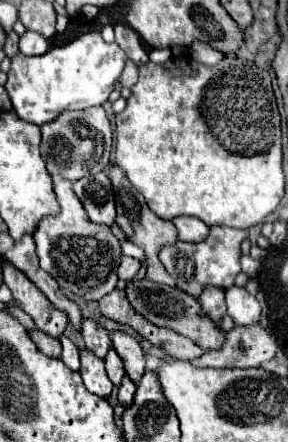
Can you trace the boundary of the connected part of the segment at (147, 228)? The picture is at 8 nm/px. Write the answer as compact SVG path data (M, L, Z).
M110 163L110 167L108 167L106 173L108 173L108 177L112 181L112 187L114 187L114 193L116 193L116 211L118 211L116 223L122 227L122 231L128 235L128 239L132 243L136 243L138 247L142 247L146 251L146 257L148 257L148 261L146 261L146 277L150 281L154 281L154 283L166 283L166 285L176 287L176 281L166 273L164 265L160 263L160 259L156 255L160 251L160 247L176 241L176 237L178 237L176 227L172 225L172 221L160 219L156 213L150 211L150 207L144 203L144 197L132 187L132 183L128 181L128 177L124 175L124 171L116 163Z

